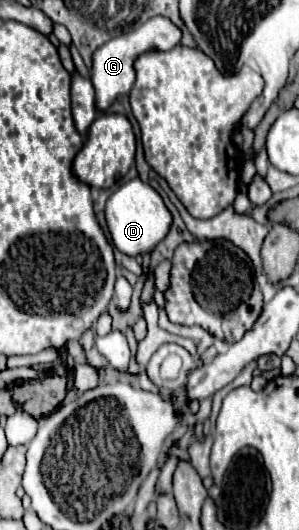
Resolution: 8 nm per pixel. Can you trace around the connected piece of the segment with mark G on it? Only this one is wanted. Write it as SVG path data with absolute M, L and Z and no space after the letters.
M154 16L148 22L144 22L140 28L126 32L126 34L120 34L116 38L112 38L110 42L102 44L92 56L92 70L90 70L90 80L92 80L92 86L96 90L96 110L100 110L100 112L108 110L118 96L130 92L130 88L134 84L134 76L136 76L134 62L142 54L152 52L152 50L158 50L158 52L172 50L174 46L178 46L180 36L182 36L180 28L176 28L168 18Z

